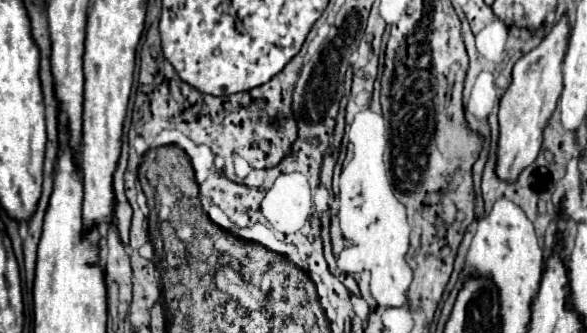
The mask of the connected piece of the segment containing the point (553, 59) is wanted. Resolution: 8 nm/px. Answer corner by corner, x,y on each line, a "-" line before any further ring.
563,17
541,45
523,55
513,67
513,81
505,91
499,105
499,141
497,141
497,165
495,173
501,181
515,181
519,173
529,167
543,143
543,129
557,107
557,99
563,87
563,57
569,45
569,23

